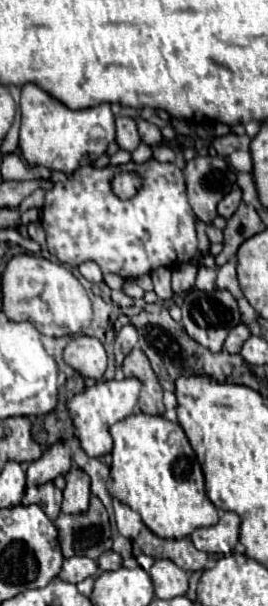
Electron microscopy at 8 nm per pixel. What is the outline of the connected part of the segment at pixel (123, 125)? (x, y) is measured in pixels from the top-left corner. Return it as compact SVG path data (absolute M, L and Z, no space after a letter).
M116 117L116 141L120 149L126 149L126 151L134 151L140 145L140 135L134 119Z

